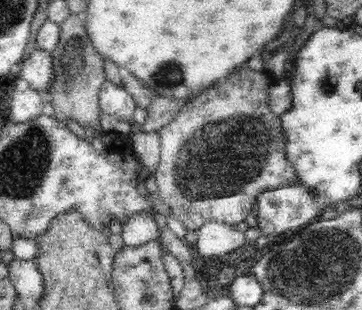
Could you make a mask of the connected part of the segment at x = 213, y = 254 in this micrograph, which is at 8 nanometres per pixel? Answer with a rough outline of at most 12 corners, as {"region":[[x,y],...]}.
{"region":[[224,221],[198,228],[196,251],[221,258],[247,244],[244,232]]}

